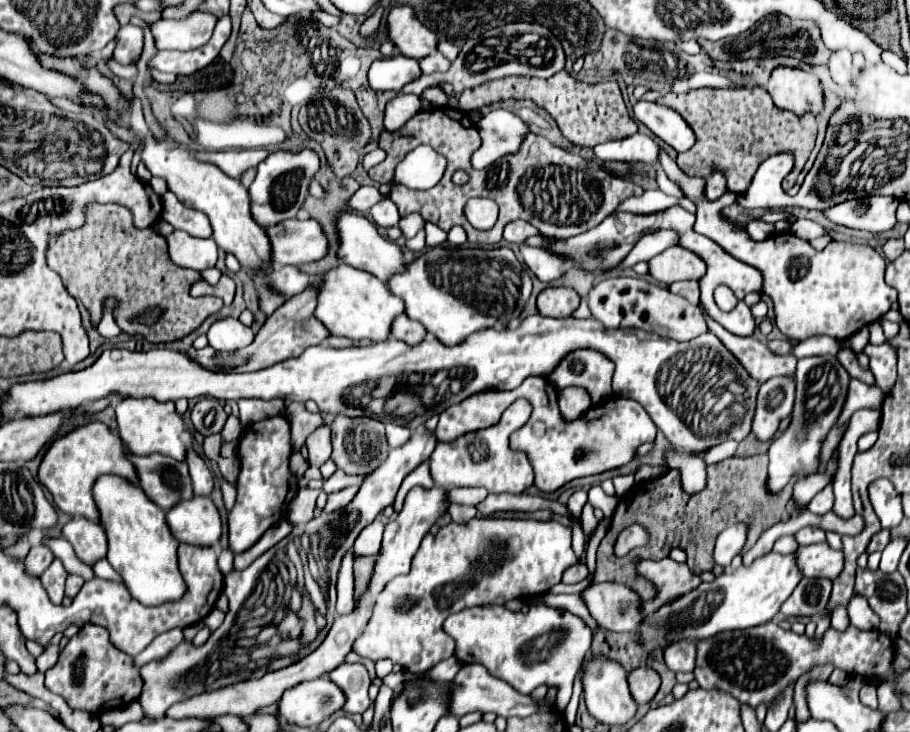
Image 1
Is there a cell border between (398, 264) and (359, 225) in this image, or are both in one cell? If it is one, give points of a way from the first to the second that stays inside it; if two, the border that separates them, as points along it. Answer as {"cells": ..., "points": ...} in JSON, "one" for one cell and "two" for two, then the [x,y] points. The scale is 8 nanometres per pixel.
{"cells":"one","points":[[378,246]]}

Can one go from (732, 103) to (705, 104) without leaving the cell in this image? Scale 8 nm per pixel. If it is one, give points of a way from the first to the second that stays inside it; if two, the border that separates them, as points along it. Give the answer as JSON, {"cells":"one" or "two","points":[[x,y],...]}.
{"cells":"one","points":[[718,103]]}

